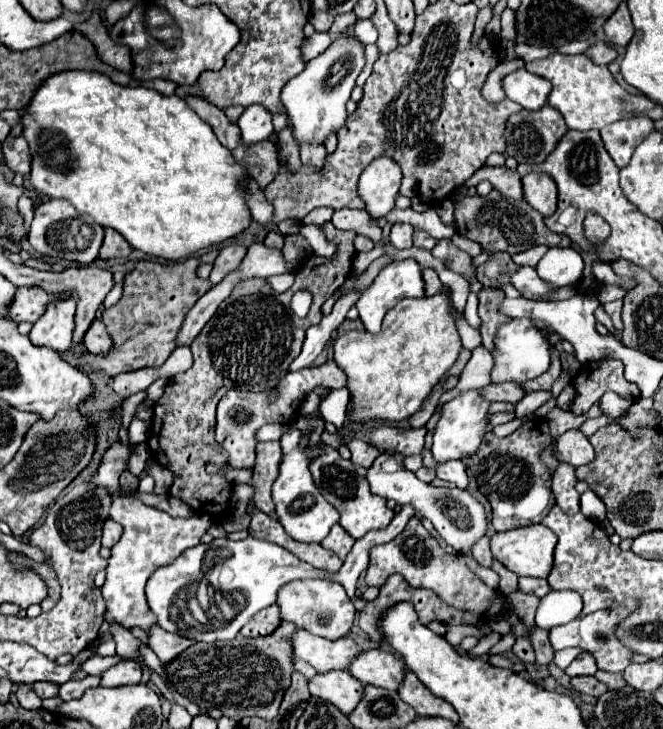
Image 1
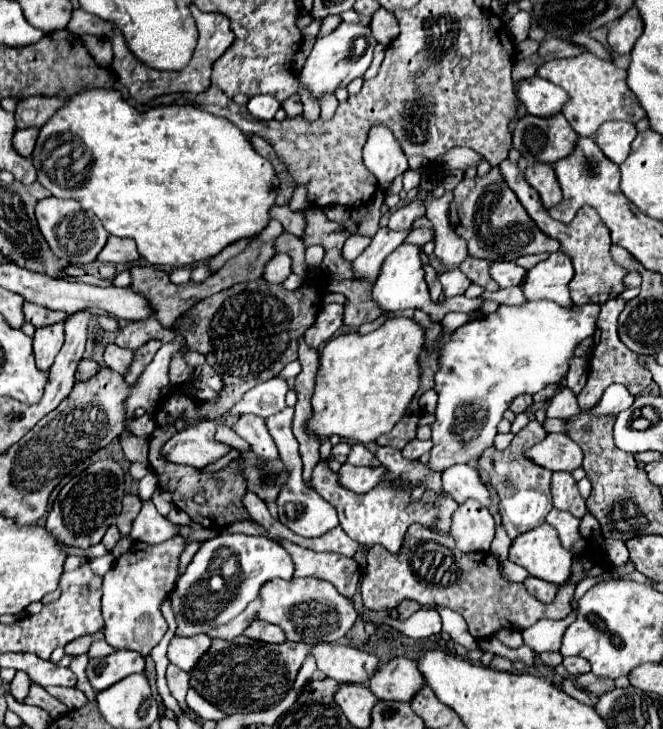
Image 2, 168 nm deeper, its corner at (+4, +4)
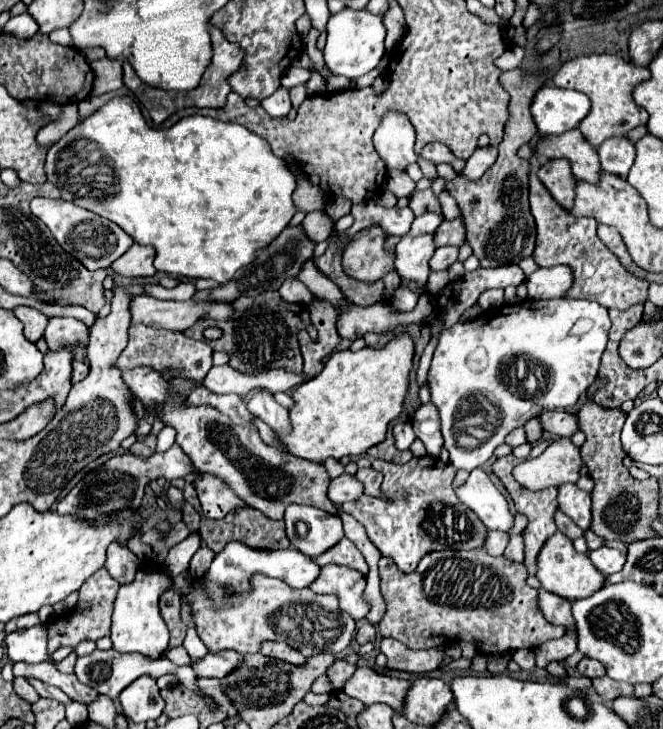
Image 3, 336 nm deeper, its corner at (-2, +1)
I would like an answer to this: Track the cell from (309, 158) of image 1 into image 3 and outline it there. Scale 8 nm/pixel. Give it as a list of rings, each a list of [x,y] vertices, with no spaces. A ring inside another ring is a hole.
[[[309,71],[311,73],[311,77],[309,77],[309,81],[307,81],[307,91],[309,91],[309,95],[317,95],[317,93],[325,93],[327,91],[327,87],[325,87],[325,79],[317,73],[317,71]]]

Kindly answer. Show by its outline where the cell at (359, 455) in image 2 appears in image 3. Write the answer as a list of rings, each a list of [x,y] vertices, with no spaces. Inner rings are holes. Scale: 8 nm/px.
[[[363,467],[357,471],[355,477],[365,485],[367,495],[379,497],[379,487],[381,487],[381,479],[383,479],[383,475],[379,471],[375,471],[373,467]]]

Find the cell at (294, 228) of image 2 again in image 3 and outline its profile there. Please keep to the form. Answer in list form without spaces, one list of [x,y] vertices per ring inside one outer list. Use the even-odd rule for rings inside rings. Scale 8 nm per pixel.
[[[313,211],[313,213],[305,215],[301,227],[303,227],[303,231],[307,231],[307,237],[313,243],[321,243],[331,233],[331,217],[325,211]]]

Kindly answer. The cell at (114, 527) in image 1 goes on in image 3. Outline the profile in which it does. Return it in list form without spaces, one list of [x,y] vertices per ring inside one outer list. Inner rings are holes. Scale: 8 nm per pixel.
[[[111,543],[107,549],[107,561],[105,567],[109,569],[109,575],[117,579],[119,583],[129,583],[135,577],[135,571],[139,569],[139,559],[135,553],[129,551],[127,545]]]

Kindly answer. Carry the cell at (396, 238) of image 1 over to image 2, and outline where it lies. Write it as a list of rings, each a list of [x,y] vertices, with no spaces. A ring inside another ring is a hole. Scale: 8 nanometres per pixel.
[[[423,198],[421,200],[415,200],[407,204],[407,206],[401,206],[397,208],[391,216],[389,216],[389,228],[391,230],[401,230],[401,228],[411,228],[413,220],[423,216],[425,214],[425,208],[423,208]]]

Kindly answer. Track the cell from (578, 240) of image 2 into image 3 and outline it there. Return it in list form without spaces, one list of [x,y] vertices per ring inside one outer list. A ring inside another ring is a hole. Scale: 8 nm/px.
[[[535,173],[529,175],[529,203],[531,213],[537,223],[537,247],[533,259],[541,267],[549,265],[569,265],[573,269],[573,287],[567,291],[571,299],[591,299],[605,309],[629,309],[635,303],[647,301],[647,281],[635,277],[627,271],[619,259],[607,249],[607,245],[597,237],[597,219],[573,217],[565,211],[537,179]]]

